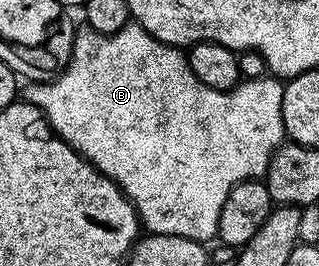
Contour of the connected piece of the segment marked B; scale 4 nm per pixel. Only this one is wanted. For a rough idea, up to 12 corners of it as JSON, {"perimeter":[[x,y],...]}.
{"perimeter":[[81,28],[24,101],[148,233],[209,244],[287,138],[276,77],[207,88]]}

